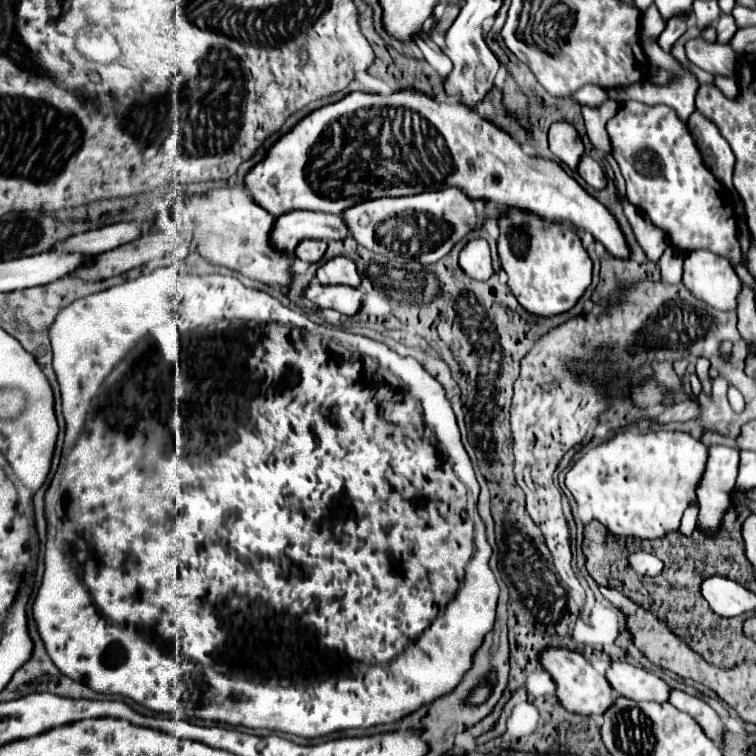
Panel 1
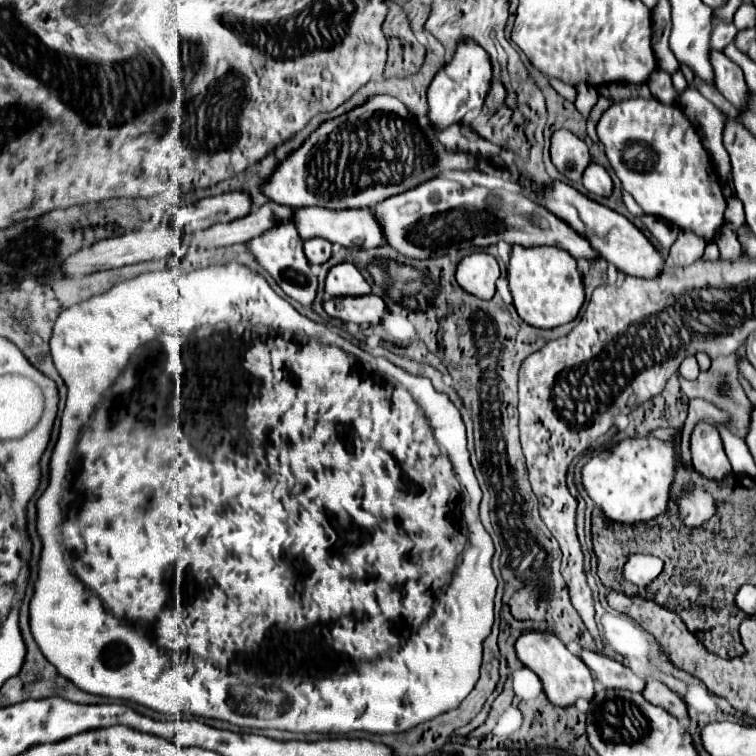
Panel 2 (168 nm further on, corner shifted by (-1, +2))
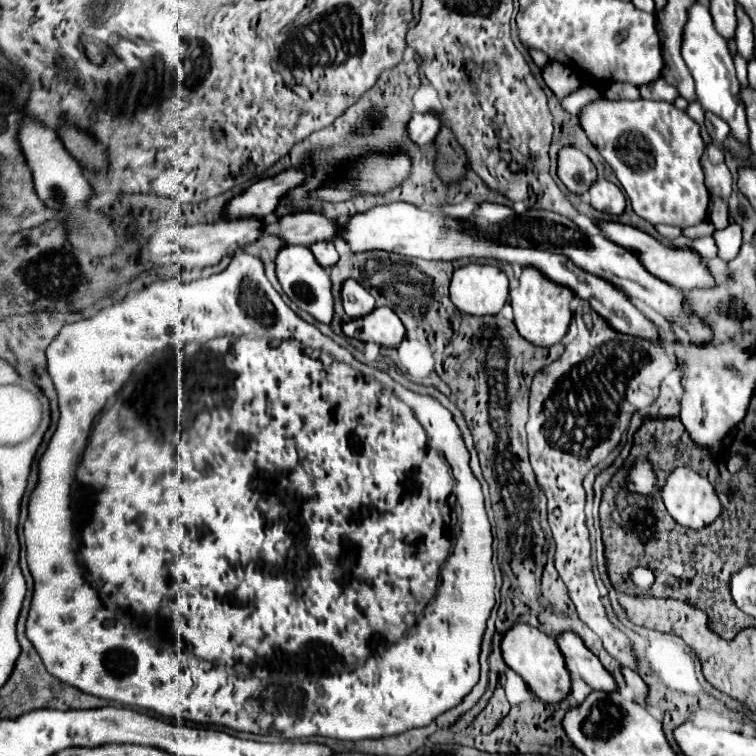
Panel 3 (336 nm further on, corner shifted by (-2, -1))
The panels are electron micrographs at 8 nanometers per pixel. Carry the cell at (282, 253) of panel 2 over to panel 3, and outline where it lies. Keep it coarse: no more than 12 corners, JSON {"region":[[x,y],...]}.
{"region":[[284,245],[276,277],[316,321],[332,321],[328,273],[304,245]]}

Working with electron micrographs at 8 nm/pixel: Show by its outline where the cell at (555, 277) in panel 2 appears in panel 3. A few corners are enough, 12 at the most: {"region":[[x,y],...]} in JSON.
{"region":[[524,267],[510,303],[520,335],[560,343],[572,289]]}

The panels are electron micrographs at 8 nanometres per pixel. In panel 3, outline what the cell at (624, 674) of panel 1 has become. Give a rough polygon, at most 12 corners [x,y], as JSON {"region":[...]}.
{"region":[[578,635],[558,641],[568,669],[596,691],[616,691],[612,673]]}

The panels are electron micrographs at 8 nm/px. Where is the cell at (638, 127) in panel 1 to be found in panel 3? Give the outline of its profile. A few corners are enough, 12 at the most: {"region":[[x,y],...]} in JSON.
{"region":[[598,99],[580,125],[636,215],[706,221],[700,125],[666,101]]}

